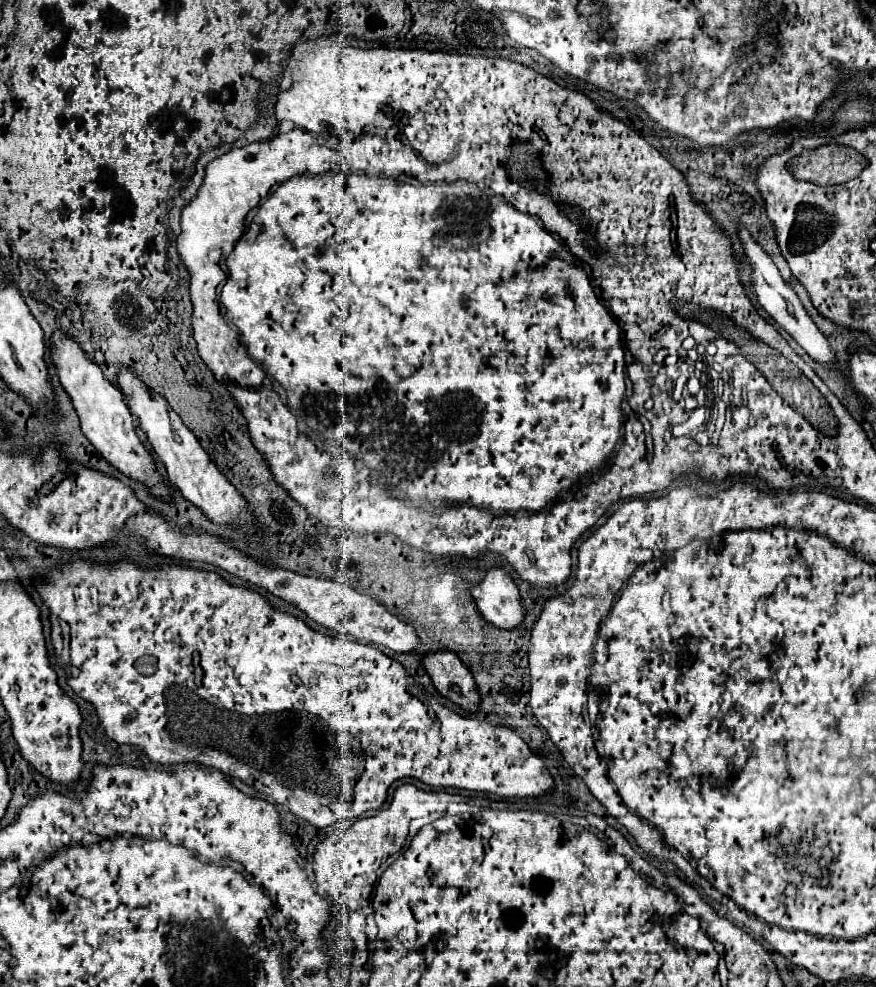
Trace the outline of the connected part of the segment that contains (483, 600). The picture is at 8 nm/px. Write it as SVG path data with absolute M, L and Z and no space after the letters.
M491 569L485 579L471 589L481 615L499 629L515 629L525 621L525 607L513 579L501 569Z

